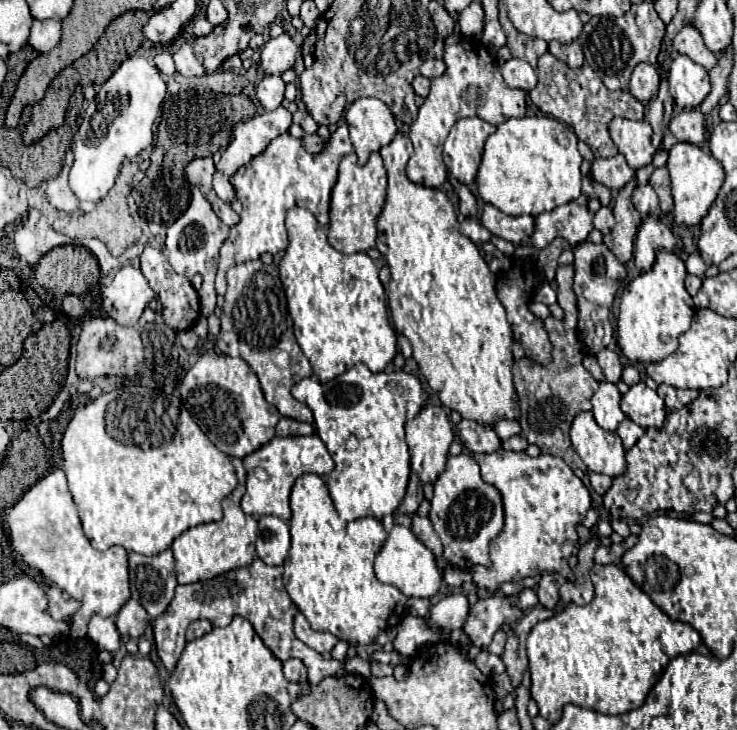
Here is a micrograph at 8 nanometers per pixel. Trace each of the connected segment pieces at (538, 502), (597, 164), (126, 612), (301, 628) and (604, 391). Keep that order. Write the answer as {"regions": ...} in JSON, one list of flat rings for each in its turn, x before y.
{"regions":[[[498,449,496,453,482,453,474,455,482,469,482,479,486,483,492,483,500,493,504,501,504,529,502,533,492,539,490,543,490,567,472,567,472,577,478,587,488,589,494,593,500,583,504,581,522,581,524,577,534,577,542,575,548,571,556,571,564,575,566,579,572,579,572,571,568,567,568,557,578,551,578,535,576,535,576,525,584,519,586,511,590,509,590,493,584,487,584,483,574,475,574,471,558,457,552,455,540,455,540,457,530,457,526,453,516,453,516,451,504,451]],[[622,155,606,157,606,159,594,159,592,161,592,177,594,181,606,185,612,191,620,191,634,179,634,171,628,167,626,159]],[[130,599,118,611,114,621,116,621,116,629,120,631,122,637,136,641,138,637,144,635,144,629,150,625,150,615,146,613,146,609,138,601]],[[298,613,294,617,294,633,296,637,308,645,310,649,324,653,324,651,332,651,332,647,338,643,338,639,332,633,320,633,320,631,312,631,306,617,302,613]],[[600,383,592,395,592,413,596,423,606,431,616,431,618,423,626,419,626,415,620,411,620,391,614,383]]]}

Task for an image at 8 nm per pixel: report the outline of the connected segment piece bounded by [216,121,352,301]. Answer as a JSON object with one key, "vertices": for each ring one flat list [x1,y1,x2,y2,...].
{"vertices":[[338,121,336,133,330,135,320,155,308,155,302,149,300,139,294,139,288,133,284,133,276,137,262,155,252,159,250,165,240,167,240,171,236,171,232,183,236,187,236,197,244,209,240,213,240,223,230,229,230,235,220,249,220,265,216,277,216,293,220,301,226,291,224,275,232,265,258,259,262,253,276,255,286,251,284,219,288,209,300,205,310,209,320,225,326,227,330,223,330,193,336,185,338,163,346,155,346,151,352,151,348,125,344,121]]}

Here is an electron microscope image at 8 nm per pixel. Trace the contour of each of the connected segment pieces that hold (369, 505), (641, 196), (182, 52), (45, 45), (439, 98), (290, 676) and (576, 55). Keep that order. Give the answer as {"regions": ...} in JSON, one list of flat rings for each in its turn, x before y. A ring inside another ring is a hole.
{"regions":[[[358,363,328,383,320,383,316,375,302,379,292,387,292,395,314,413,316,433,336,463,328,491,340,519,350,523,362,517,382,519,392,513,400,505,410,477,404,423,418,415,426,403,420,381,404,371,372,373,364,363],[350,437,356,437,356,449,348,449]],[[638,185,632,191,632,203,642,215,648,215,648,213,656,211,658,195,654,193,654,189,650,185]],[[188,37,184,41,184,45,172,55,174,57,174,63,176,63,176,69,178,73,186,75,186,77,204,77,206,75,206,69,204,65,198,61,198,57,194,55,194,47,192,47,192,41,196,37]],[[54,19,34,21,28,41,38,53,48,53,60,43,60,33,62,33,60,21,54,21]],[[476,39,450,43,444,53,446,71,442,77,432,79,430,95,420,107,418,119,410,125,410,139,414,145,414,155,408,161,406,175,412,183,438,189,446,181,446,165,442,161,442,145,452,129,452,125,468,115,478,115,480,119,500,125,512,117,526,115,526,93,522,89,512,89,504,83,504,77,490,55,490,51]],[[288,659,284,661,284,677,292,683,306,683,306,667,300,663,300,659]],[[550,43,550,51,554,53,556,59,564,61,568,67,582,67,584,65,584,55,582,49,578,47,578,43,570,43,570,45,560,45,560,43]]]}

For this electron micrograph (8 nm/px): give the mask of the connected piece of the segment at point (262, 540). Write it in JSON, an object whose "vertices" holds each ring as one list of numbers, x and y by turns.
{"vertices":[[264,515,258,519,258,539,256,539,256,553,258,557,274,567,282,565,290,549,290,533,288,523,274,515]]}

